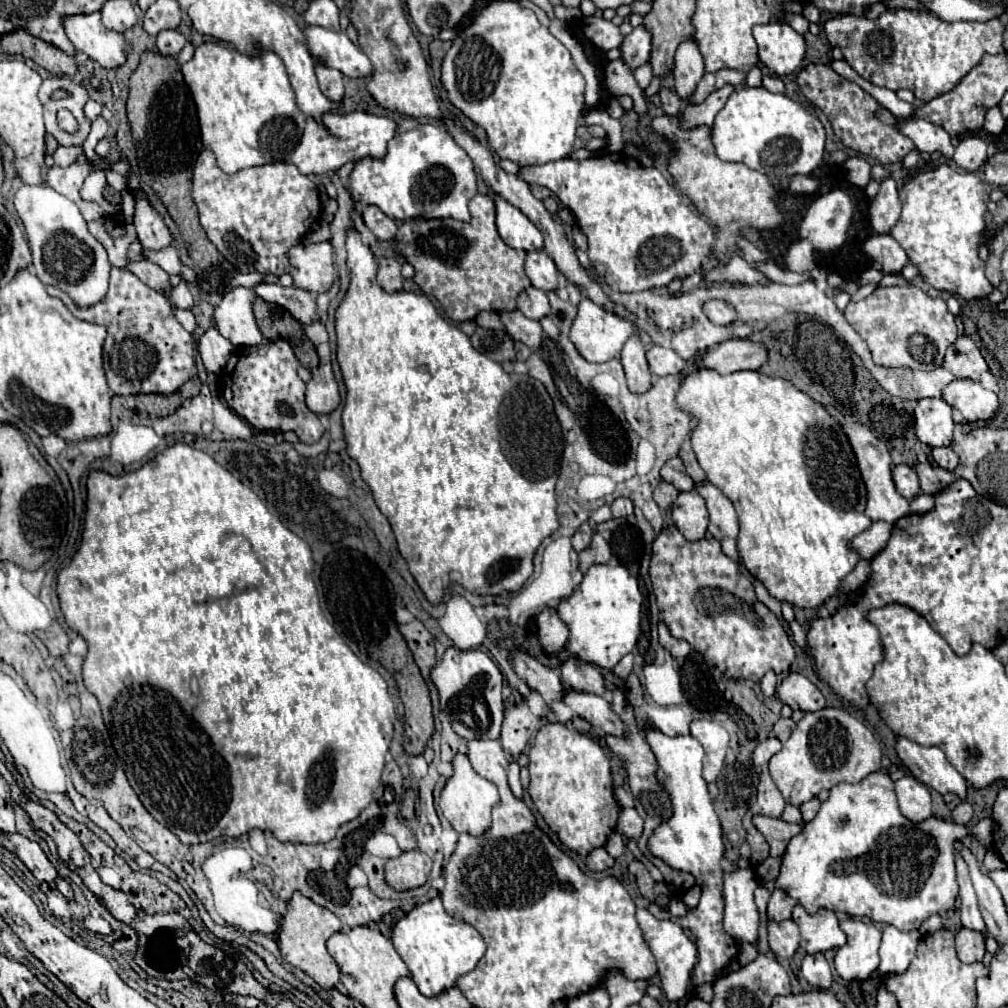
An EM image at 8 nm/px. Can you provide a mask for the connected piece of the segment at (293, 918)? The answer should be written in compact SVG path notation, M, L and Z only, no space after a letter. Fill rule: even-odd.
M295 891L293 897L289 899L289 903L287 903L285 915L281 917L281 929L279 929L279 937L277 937L283 961L291 963L293 967L297 967L303 973L307 973L309 977L313 977L323 989L337 987L337 983L341 979L341 973L339 973L339 967L335 963L335 959L329 955L329 951L325 947L327 939L337 931L341 931L339 917L335 917L329 909L325 909L321 905L315 905L303 893Z

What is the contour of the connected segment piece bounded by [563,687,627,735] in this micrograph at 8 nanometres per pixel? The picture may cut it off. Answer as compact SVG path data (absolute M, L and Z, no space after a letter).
M563 687L563 703L567 703L579 717L587 719L597 731L611 735L625 735L623 721L611 711L609 701L601 695Z

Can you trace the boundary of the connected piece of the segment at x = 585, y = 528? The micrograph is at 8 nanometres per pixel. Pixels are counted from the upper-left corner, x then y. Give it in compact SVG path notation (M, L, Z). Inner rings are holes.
M583 523L583 525L575 531L575 535L571 537L571 541L573 541L573 549L579 553L579 551L583 551L585 547L589 547L589 543L591 543L591 535L593 535L593 531L591 531L589 523Z

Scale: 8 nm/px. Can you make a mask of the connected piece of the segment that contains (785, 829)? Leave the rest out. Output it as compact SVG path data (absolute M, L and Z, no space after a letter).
M755 815L753 825L763 833L767 843L771 845L771 857L781 857L791 837L803 829L803 823L785 823L781 819L765 815Z

